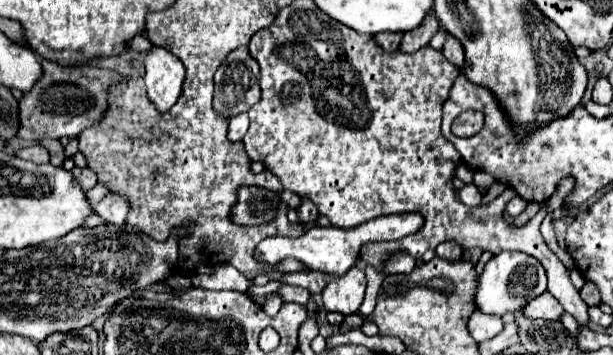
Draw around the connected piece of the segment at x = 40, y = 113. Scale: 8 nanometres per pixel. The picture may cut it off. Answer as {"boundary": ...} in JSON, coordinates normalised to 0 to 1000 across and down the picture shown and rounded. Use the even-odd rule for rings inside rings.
{"boundary":[[[69,172],[72,217],[55,239],[52,256],[33,279],[33,369],[36,392],[101,392],[127,386],[147,352],[157,352],[176,313],[179,239],[202,228],[206,217],[163,189],[101,189],[85,172]],[[88,211],[88,228],[85,228]]]}

